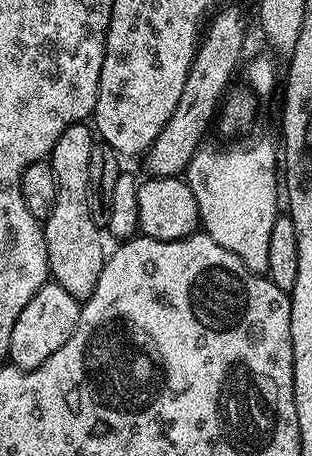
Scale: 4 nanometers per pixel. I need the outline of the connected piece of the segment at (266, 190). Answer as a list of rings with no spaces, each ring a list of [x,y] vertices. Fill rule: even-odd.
[[[253,137],[234,145],[202,144],[189,161],[183,179],[195,195],[201,216],[199,225],[219,247],[227,247],[253,273],[268,274],[267,251],[271,227],[279,215],[279,149],[269,137]]]

